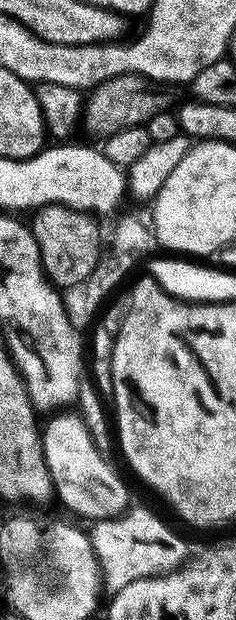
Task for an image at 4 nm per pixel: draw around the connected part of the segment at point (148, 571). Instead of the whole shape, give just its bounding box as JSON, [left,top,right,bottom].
[90,506,190,592]

